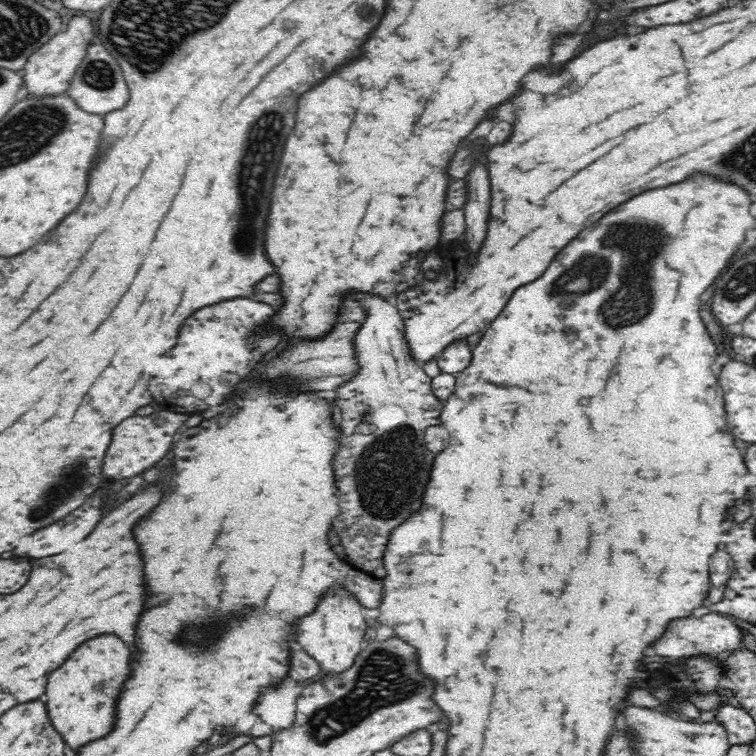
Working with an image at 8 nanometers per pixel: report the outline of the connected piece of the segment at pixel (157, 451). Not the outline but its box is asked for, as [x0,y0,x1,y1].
[104,410,188,482]

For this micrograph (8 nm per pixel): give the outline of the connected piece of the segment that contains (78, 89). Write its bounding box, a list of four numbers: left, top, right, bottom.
[66,44,130,114]

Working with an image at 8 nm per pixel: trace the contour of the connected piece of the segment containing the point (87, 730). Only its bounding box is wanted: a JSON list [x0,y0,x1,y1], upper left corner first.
[46,634,132,748]

